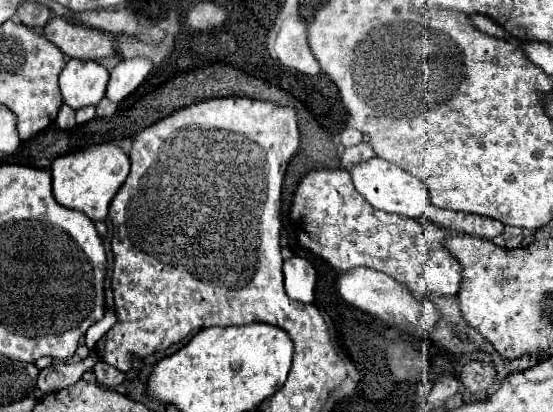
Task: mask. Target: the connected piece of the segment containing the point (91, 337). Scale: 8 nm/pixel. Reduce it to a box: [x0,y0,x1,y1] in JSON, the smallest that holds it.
[86,309,116,351]

